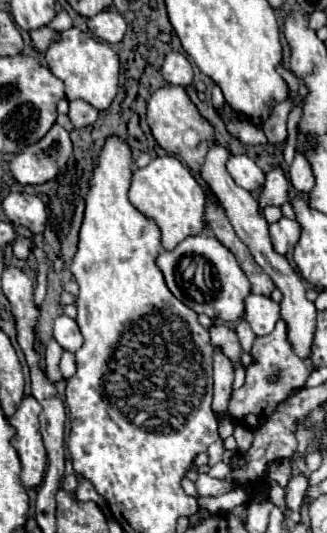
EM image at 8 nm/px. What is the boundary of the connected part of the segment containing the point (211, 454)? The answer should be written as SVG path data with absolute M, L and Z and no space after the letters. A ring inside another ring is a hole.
M216 440L210 448L208 448L208 466L214 466L216 462L220 462L222 460L222 452L224 452L224 444L222 444L222 440Z

